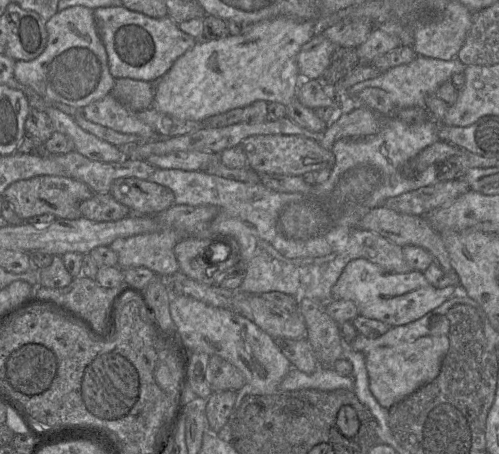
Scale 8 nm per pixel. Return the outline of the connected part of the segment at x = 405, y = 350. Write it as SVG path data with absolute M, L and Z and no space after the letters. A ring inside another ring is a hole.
M439 335L370 350L365 354L365 363L371 393L382 407L389 409L438 376L448 348L448 336Z

